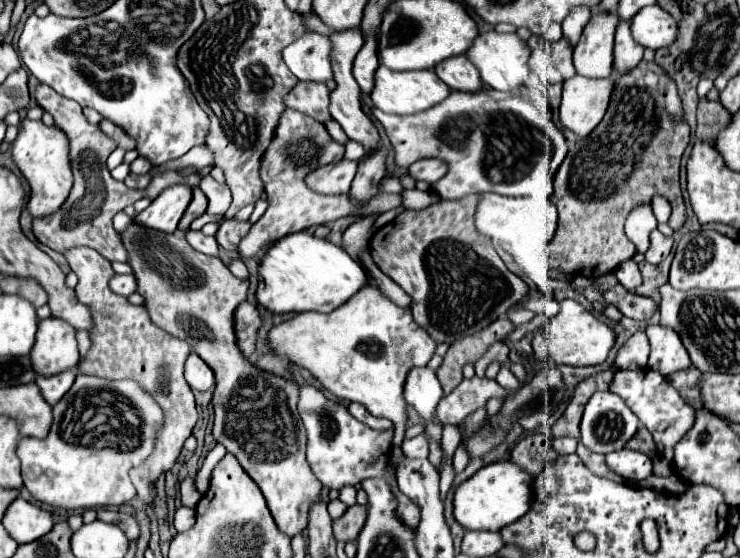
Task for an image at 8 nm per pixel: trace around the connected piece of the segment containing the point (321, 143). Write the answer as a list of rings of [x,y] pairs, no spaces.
[[[286,109],[280,117],[280,123],[278,123],[272,143],[268,145],[266,153],[262,155],[262,165],[260,165],[260,179],[262,179],[264,191],[268,195],[268,209],[252,225],[248,235],[240,241],[238,253],[242,257],[254,257],[266,245],[282,239],[288,233],[318,227],[318,225],[324,225],[324,223],[330,223],[330,221],[336,221],[336,219],[348,217],[348,215],[364,217],[364,215],[372,215],[372,213],[386,213],[390,209],[400,207],[400,195],[378,193],[364,205],[358,205],[350,195],[314,193],[306,185],[306,175],[322,165],[342,159],[342,155],[344,155],[344,145],[334,141],[320,121],[310,119],[294,109]]]

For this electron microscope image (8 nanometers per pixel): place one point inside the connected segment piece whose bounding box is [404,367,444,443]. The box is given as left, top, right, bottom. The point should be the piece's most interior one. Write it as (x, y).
(422, 390)

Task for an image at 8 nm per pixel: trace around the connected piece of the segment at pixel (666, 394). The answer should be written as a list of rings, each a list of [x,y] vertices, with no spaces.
[[[620,369],[614,373],[610,391],[614,391],[618,397],[622,397],[622,401],[630,407],[630,411],[652,433],[658,453],[664,459],[672,461],[674,445],[682,439],[684,431],[688,431],[688,427],[692,427],[692,411],[694,409],[680,399],[678,391],[674,391],[674,387],[666,381],[666,377],[662,377],[658,371],[652,371],[652,369],[638,369],[638,371]]]

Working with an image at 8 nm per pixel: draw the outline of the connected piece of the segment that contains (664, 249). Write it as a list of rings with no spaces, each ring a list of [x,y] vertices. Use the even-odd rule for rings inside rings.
[[[658,229],[652,231],[650,235],[650,249],[646,253],[646,261],[652,265],[658,265],[660,261],[664,261],[668,257],[672,249],[672,237],[664,237]]]

